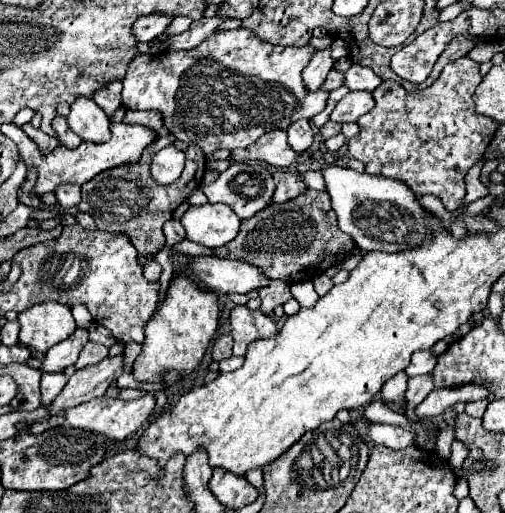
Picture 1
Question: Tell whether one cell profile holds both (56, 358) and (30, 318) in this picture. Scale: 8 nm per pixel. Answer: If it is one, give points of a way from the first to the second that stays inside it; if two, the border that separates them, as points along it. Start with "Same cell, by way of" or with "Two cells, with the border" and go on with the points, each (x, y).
Two cells, with the border (46, 352), (51, 347), (54, 347), (57, 343), (60, 343), (61, 341), (68, 339), (75, 332), (75, 329), (78, 328)

